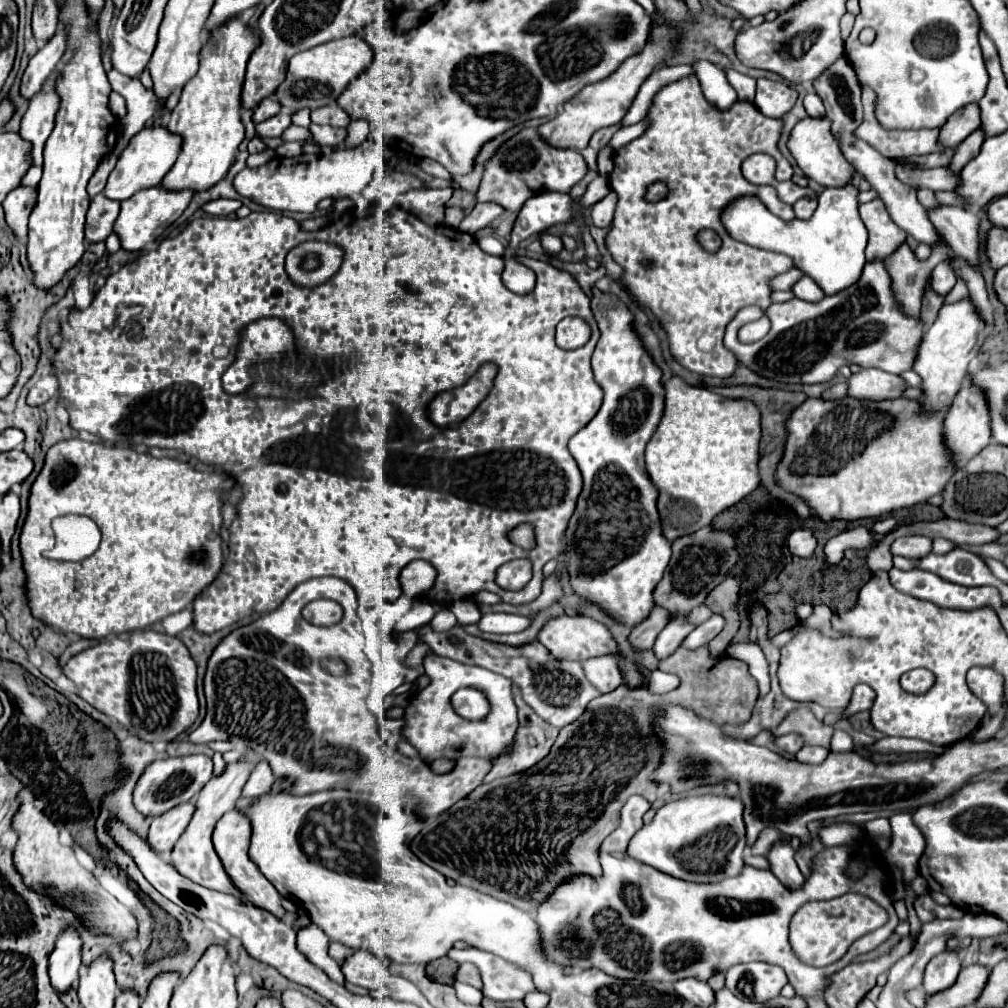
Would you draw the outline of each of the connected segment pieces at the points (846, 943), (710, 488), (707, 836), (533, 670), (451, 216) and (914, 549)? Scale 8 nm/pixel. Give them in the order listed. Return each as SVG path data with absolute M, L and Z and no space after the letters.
M848 893L822 903L806 903L802 909L798 909L790 923L790 943L802 961L814 967L826 967L842 959L858 937L882 927L886 921L888 913L882 907L858 893Z
M672 377L664 383L666 387L666 409L658 433L646 447L646 469L654 485L660 489L658 511L662 517L662 529L666 539L674 541L682 535L690 535L712 519L750 495L760 485L758 459L760 459L760 409L750 399L722 397L706 387L688 385L682 377Z
M684 797L678 801L666 803L662 809L658 809L652 823L644 825L630 841L628 855L636 861L650 865L662 873L668 873L672 877L692 881L692 883L720 883L722 879L736 877L744 869L744 847L746 847L746 831L742 821L742 801L728 799L728 797Z
M424 625L418 631L420 641L424 641L436 655L454 659L458 663L468 663L468 665L478 665L486 667L498 675L508 677L514 681L520 691L522 699L550 725L556 729L562 729L564 725L574 723L586 709L586 705L598 697L598 689L586 681L582 673L582 663L578 661L558 661L550 655L550 651L542 643L528 643L524 647L508 647L500 643L490 643L480 637L472 637L464 631L462 625L454 625L448 631L434 631L428 625Z
M447 207L445 210L445 224L458 228L460 219L463 219L463 211L457 207Z
M902 537L898 541L894 541L892 545L892 553L894 555L910 555L914 559L926 557L932 551L932 539L930 537Z

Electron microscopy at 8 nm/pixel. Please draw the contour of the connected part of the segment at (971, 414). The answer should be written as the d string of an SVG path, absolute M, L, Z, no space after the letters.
M964 385L952 407L946 413L944 419L944 433L946 433L946 443L952 451L952 455L960 461L966 463L968 459L972 459L976 453L980 453L984 447L988 447L992 443L992 429L990 429L990 411L988 411L988 401L984 397L984 389L976 387L976 385Z

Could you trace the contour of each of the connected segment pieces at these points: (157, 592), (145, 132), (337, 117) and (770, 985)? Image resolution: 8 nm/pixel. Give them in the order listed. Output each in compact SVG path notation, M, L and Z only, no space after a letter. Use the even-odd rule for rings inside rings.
M82 439L60 441L50 447L46 463L32 485L30 509L20 535L24 569L28 575L28 601L36 619L46 621L66 635L104 639L124 631L146 629L148 625L186 609L216 577L222 567L222 505L224 495L236 481L228 473L196 471L190 463L174 457L152 457L130 447L110 447ZM62 513L86 513L98 521L102 541L98 551L78 563L48 561L42 555L40 529L50 529L50 521Z
M142 129L142 133L138 133L138 137L130 141L126 153L122 153L122 157L118 159L114 173L110 173L108 177L104 195L114 201L124 201L142 189L156 187L158 181L162 181L162 173L166 173L166 169L174 165L174 157L178 157L178 141L174 141L174 137L166 133L166 129Z
M330 105L330 107L322 107L310 113L312 123L318 125L332 125L332 127L348 127L350 125L350 117L338 109L338 105Z
M742 963L726 971L726 987L744 1001L770 1001L780 995L788 977L782 967L768 963Z

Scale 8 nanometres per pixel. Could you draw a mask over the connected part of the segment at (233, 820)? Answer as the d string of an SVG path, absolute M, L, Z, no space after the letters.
M228 811L216 825L214 829L214 849L224 865L224 871L226 875L230 877L234 889L236 889L236 897L244 903L244 905L252 905L252 907L258 907L258 909L264 909L268 913L272 913L274 917L282 919L286 917L282 905L280 905L280 899L278 897L278 891L262 877L262 873L258 873L258 867L250 861L248 857L248 847L250 847L250 823L246 817L242 817L238 811Z

